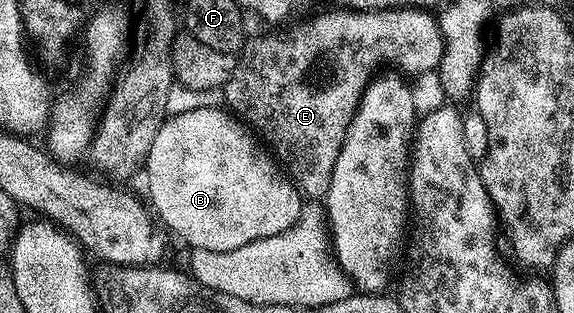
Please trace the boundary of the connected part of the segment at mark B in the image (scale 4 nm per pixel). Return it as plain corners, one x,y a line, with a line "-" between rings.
222,107
189,110
189,114
168,116
161,130
157,130
153,146
149,146
146,171
147,192
151,195
149,204
154,215
168,233
176,232
191,248
222,252
237,250
237,246
289,230
305,211
304,197
291,177
268,155
264,145

